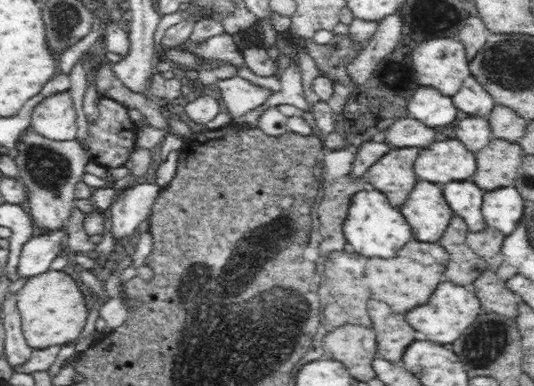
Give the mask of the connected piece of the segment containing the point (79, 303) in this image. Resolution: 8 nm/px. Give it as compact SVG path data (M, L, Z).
M48 270L32 276L16 293L22 319L23 337L30 348L44 350L50 346L73 344L84 328L88 308L76 282L64 271Z

